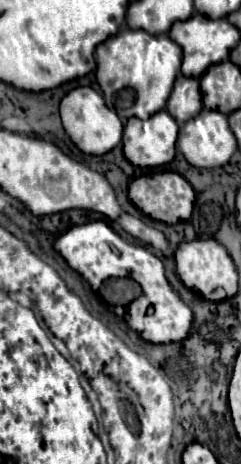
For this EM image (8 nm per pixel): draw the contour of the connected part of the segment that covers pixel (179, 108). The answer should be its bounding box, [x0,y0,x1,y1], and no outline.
[166,75,202,125]

